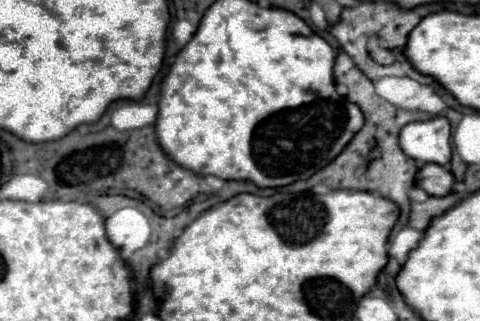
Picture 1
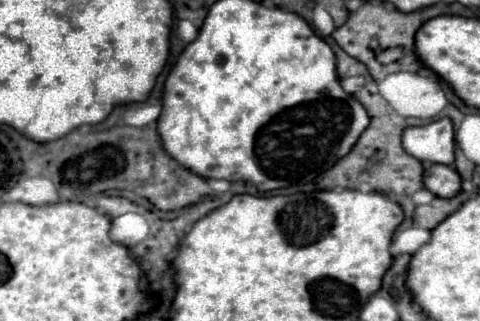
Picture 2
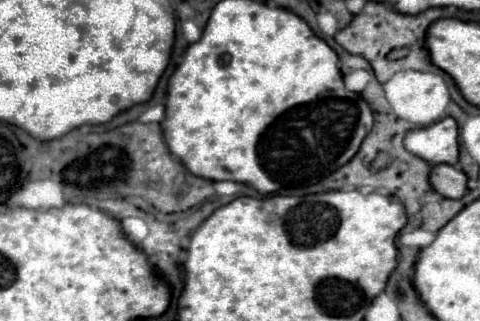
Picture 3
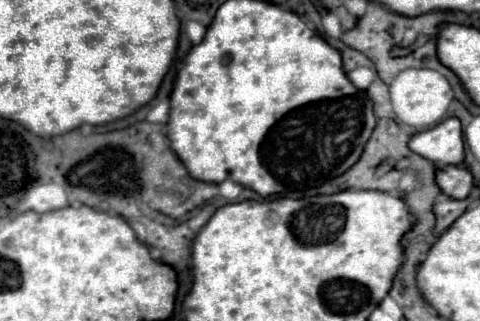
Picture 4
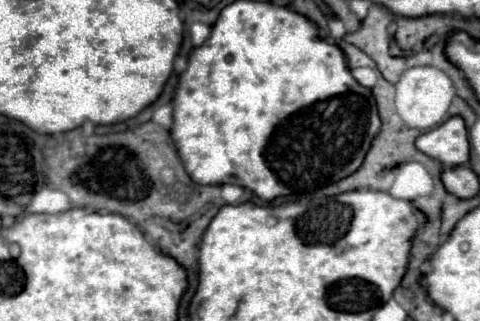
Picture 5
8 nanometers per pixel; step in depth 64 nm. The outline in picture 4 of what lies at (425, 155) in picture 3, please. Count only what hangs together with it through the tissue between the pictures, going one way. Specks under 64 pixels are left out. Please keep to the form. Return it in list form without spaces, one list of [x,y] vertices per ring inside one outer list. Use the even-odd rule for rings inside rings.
[[[446,118],[410,140],[410,150],[432,160],[436,166],[464,162],[464,132],[458,118]]]

